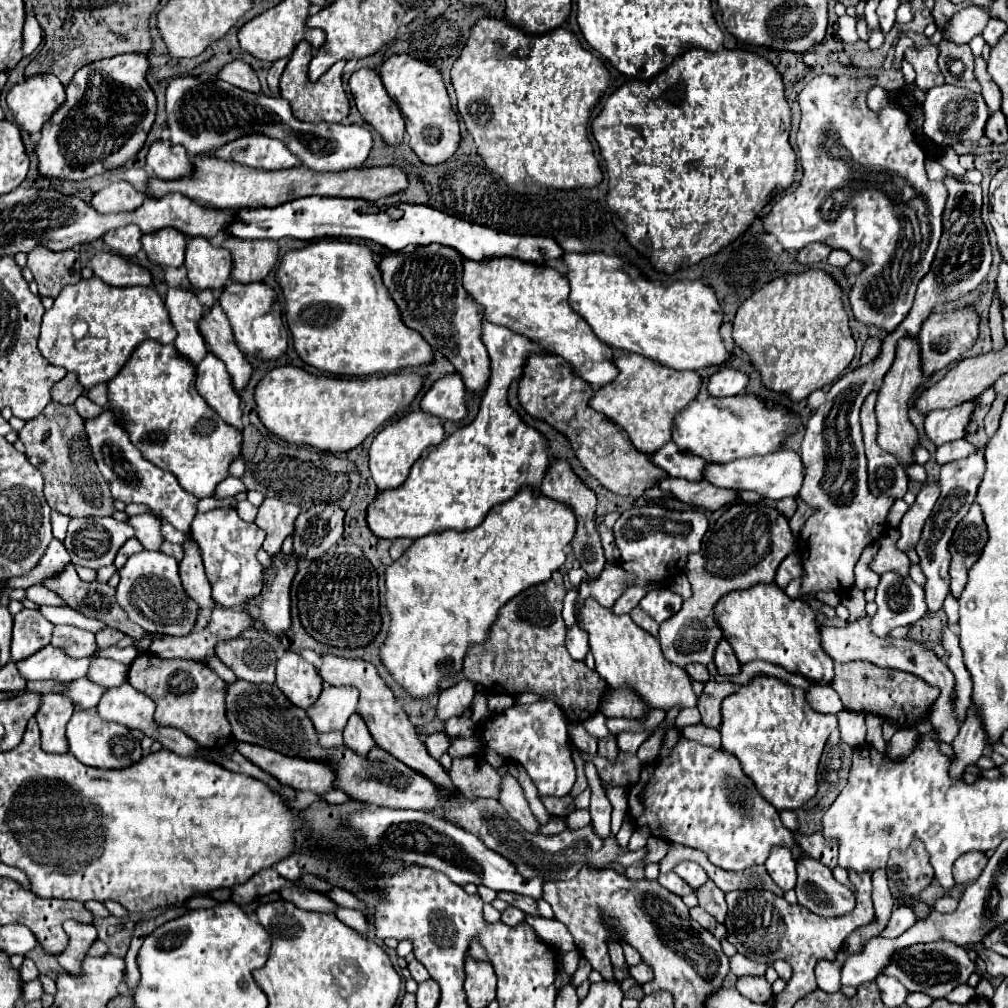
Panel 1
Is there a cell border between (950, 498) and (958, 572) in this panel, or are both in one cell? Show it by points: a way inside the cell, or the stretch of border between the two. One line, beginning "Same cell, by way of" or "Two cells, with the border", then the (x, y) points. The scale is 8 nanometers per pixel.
Two cells, with the border (950, 594), (950, 575), (948, 570), (951, 554), (949, 543), (957, 525), (967, 515), (971, 505), (976, 502)

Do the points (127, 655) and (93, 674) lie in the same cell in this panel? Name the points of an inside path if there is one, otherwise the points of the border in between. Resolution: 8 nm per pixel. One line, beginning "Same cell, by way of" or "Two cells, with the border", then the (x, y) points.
Two cells, with the border (94, 654), (98, 657), (107, 657), (108, 659), (115, 659), (116, 661), (119, 661), (120, 663), (123, 663), (124, 665), (127, 665), (129, 667)

